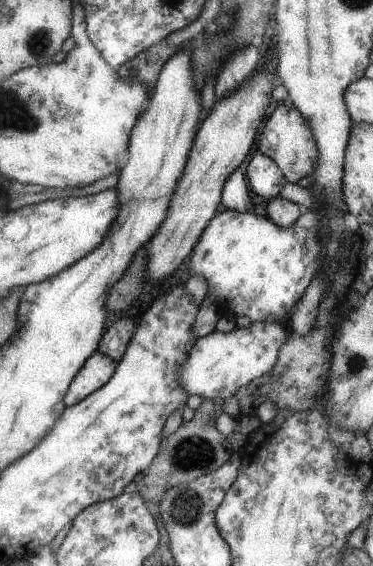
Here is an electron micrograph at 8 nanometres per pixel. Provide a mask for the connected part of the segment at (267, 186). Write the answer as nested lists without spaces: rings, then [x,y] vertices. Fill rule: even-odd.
[[[257,151],[248,162],[245,178],[250,184],[250,190],[266,200],[271,200],[278,197],[280,190],[284,188],[284,177],[281,167],[274,159]]]

